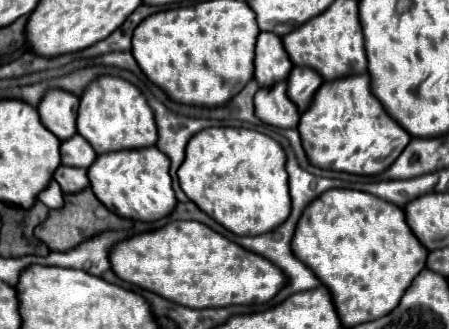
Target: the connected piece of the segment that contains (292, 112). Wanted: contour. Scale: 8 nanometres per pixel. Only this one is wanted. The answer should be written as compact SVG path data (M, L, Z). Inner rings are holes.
M278 82L272 88L260 88L254 96L256 116L278 128L296 128L300 120L298 108L286 96L286 82Z

